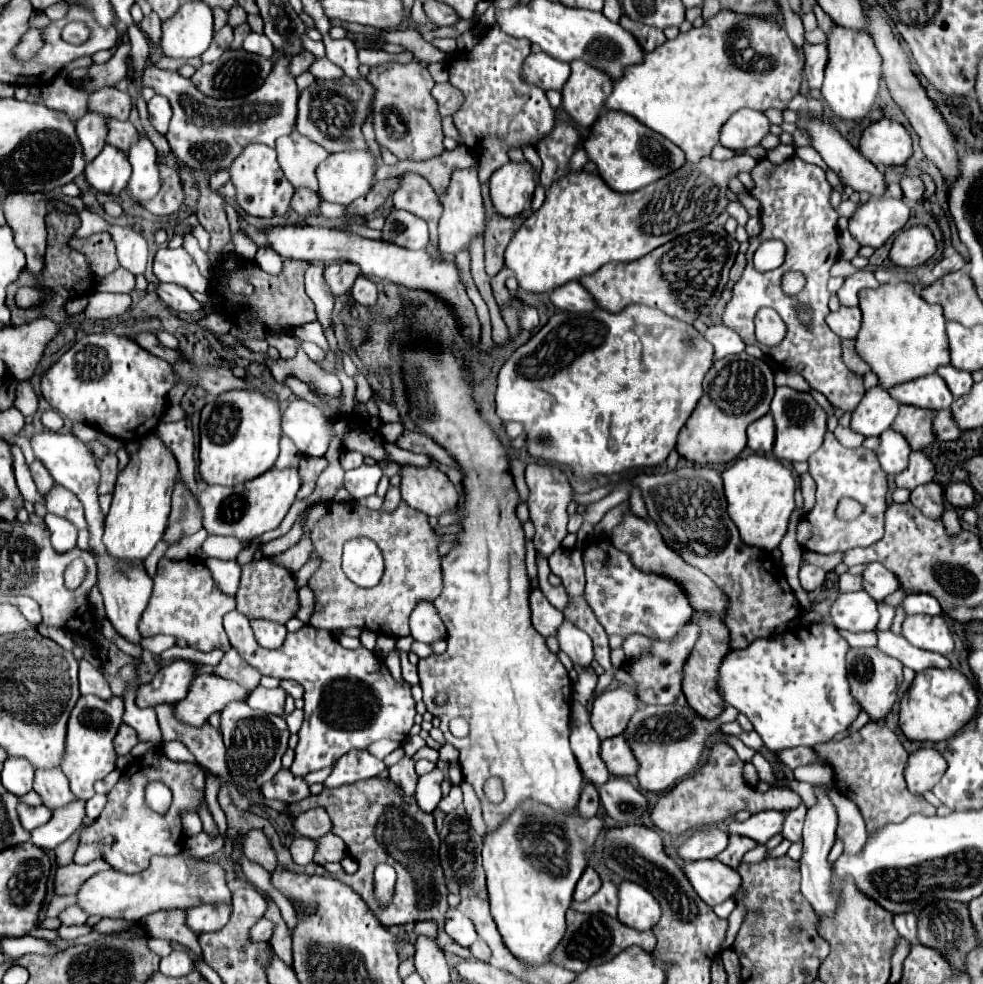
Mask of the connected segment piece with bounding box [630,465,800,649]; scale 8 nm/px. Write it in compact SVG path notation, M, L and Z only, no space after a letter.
M688 465L664 475L638 475L630 487L640 489L648 515L658 525L668 547L730 595L730 615L726 615L724 623L730 629L732 649L746 649L752 641L770 637L776 627L800 617L800 603L772 553L744 545L740 539L734 521L726 513L724 483L714 465Z

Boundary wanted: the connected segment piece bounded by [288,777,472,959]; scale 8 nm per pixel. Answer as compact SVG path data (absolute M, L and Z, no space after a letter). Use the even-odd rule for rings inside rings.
M372 777L366 781L342 785L338 789L324 789L320 795L310 795L308 799L292 803L288 811L292 817L296 817L300 811L308 811L312 807L326 809L326 813L332 819L332 833L342 837L348 851L358 861L360 869L354 875L348 875L348 883L352 883L350 887L354 887L360 893L360 897L364 897L364 901L384 927L418 923L418 921L436 921L438 947L462 959L472 957L472 953L466 947L454 943L454 939L450 939L448 933L444 931L444 919L450 905L448 905L448 887L438 859L440 839L436 833L434 817L430 813L424 813L416 805L414 797L406 797L402 789L390 779ZM386 809L388 809L388 823L386 823ZM380 863L392 865L398 875L392 901L386 905L382 905L374 895L374 869Z

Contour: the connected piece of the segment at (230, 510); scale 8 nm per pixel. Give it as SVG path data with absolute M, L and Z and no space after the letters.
M272 467L260 477L246 483L238 483L234 487L206 485L198 495L204 515L204 529L214 535L232 535L244 541L252 541L254 537L262 535L264 531L272 531L282 523L282 519L286 517L288 509L296 499L300 483L302 481L296 467L286 469Z

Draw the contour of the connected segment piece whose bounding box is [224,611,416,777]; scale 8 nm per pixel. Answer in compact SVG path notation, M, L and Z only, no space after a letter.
M232 611L224 615L224 629L228 633L228 639L232 647L240 651L240 655L256 667L262 675L280 677L280 679L294 679L304 687L304 723L298 731L298 745L296 745L296 757L290 767L292 775L308 775L310 771L318 771L324 767L334 767L334 763L344 755L344 751L350 749L368 749L374 741L380 739L394 739L404 741L414 725L414 699L410 693L410 685L400 685L390 677L388 667L368 649L344 649L330 631L316 629L310 625L304 625L296 633L288 633L284 645L278 651L266 651L258 647L252 629L250 619L246 619L242 613Z

